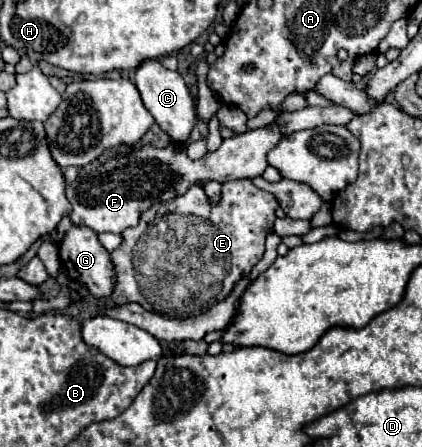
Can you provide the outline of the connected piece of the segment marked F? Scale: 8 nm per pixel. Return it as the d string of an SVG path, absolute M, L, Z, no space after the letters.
M270 123L266 127L236 135L232 139L224 139L218 151L206 153L198 161L188 159L186 151L178 143L168 145L168 149L152 149L150 145L146 145L132 153L116 155L106 163L94 161L82 167L76 181L66 187L68 201L72 203L70 221L72 225L90 227L96 233L122 233L124 229L134 227L138 223L142 211L150 209L154 203L170 201L174 197L184 195L194 183L226 183L234 179L252 179L262 175L268 167L268 151L274 149L282 137L284 135L280 133L280 125Z

